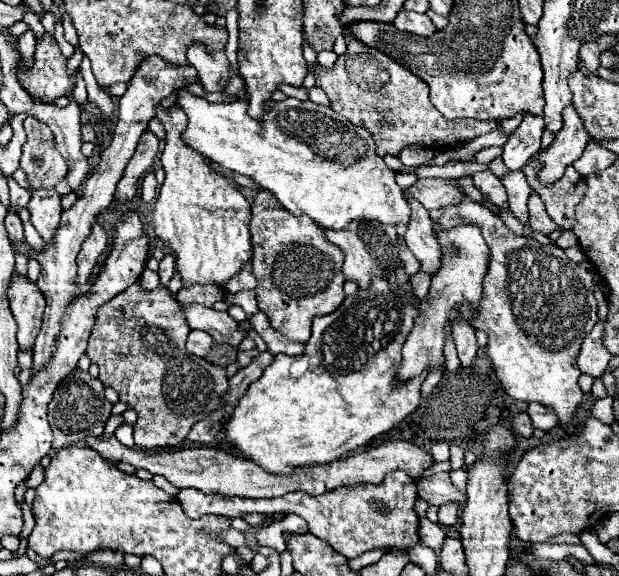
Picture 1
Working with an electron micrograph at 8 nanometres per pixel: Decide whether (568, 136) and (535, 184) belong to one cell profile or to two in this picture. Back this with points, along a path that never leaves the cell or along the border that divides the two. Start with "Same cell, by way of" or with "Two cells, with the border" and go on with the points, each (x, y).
Two cells, with the border (535, 158), (543, 164), (543, 168), (538, 174), (540, 182), (547, 185), (560, 180), (566, 168), (573, 165)

